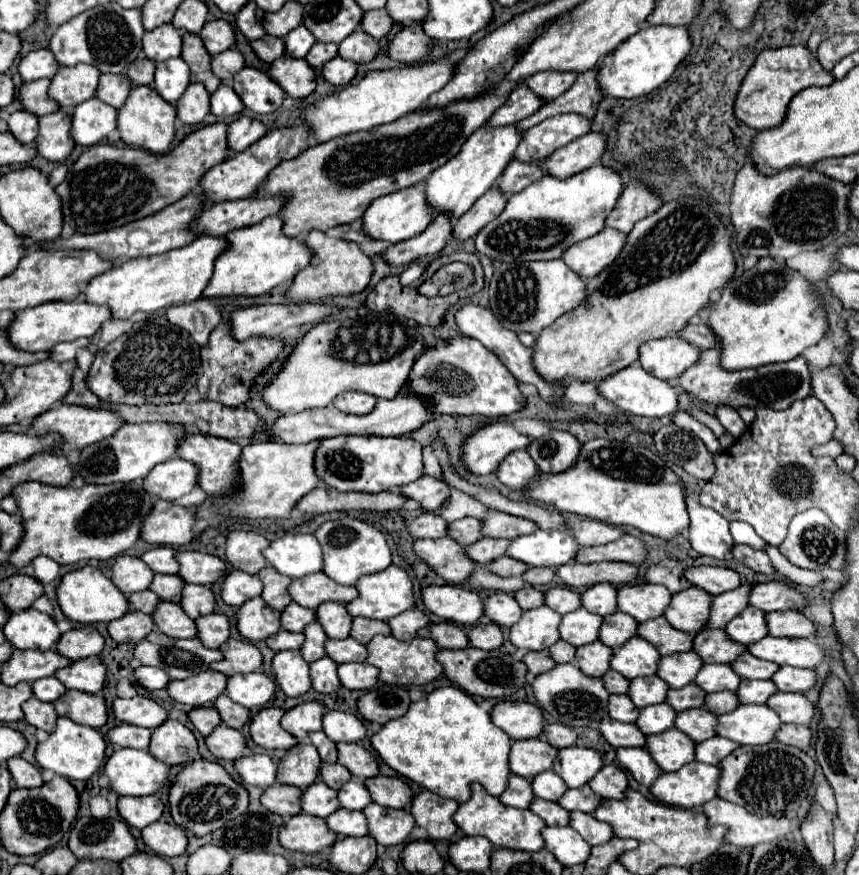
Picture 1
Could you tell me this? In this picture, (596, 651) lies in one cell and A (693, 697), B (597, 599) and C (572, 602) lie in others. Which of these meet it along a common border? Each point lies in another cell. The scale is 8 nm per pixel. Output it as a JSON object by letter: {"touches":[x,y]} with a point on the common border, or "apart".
{"A":"apart","B":"apart","C":"apart"}

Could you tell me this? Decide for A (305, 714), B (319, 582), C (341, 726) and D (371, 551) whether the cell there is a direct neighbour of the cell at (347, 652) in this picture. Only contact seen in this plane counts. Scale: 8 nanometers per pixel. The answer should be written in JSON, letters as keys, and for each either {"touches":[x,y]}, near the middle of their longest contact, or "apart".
{"A":"apart","B":"apart","C":"apart","D":"apart"}

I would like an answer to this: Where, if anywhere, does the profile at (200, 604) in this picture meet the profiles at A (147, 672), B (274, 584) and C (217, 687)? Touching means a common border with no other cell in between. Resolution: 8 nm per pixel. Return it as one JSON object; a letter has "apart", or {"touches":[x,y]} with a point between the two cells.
{"A":"apart","B":"apart","C":"apart"}

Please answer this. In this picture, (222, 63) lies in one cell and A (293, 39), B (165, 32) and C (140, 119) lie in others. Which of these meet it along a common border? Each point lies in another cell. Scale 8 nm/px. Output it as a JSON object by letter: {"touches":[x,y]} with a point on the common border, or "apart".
{"A":"apart","B":"apart","C":"apart"}

